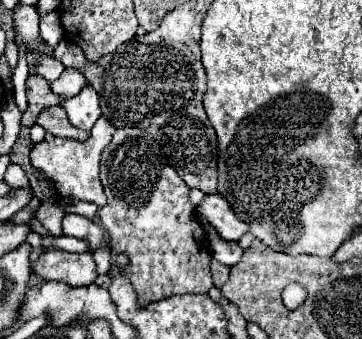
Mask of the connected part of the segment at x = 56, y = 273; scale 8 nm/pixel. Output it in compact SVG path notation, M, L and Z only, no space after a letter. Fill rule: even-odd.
M44 249L34 265L34 273L44 281L60 281L72 287L90 285L98 271L92 253L66 253L60 249Z

